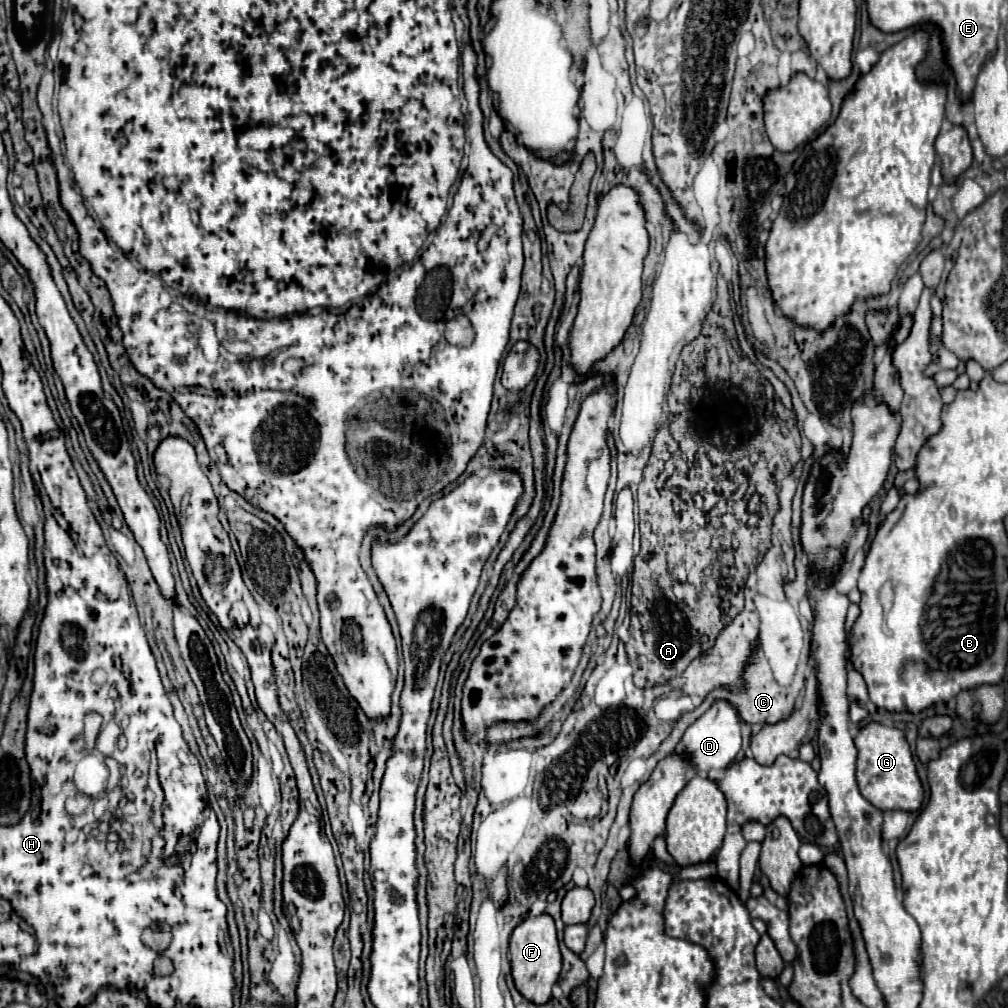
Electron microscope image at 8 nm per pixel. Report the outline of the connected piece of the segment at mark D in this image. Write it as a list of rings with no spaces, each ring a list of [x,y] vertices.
[[[716,701],[694,725],[686,729],[682,735],[682,751],[688,755],[692,767],[696,771],[710,771],[710,769],[726,769],[736,753],[740,751],[740,719],[736,709],[732,709],[726,701]]]

